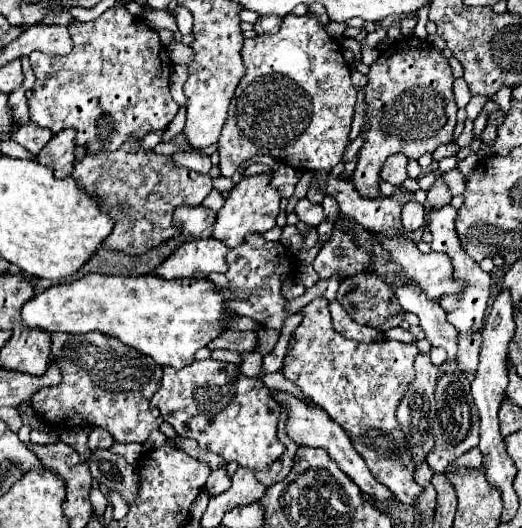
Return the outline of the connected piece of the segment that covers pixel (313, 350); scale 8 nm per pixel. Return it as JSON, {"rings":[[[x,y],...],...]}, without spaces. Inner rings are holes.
{"rings":[[[317,297],[307,307],[303,307],[303,321],[291,335],[289,353],[285,355],[285,361],[283,361],[283,375],[289,381],[297,383],[307,397],[311,397],[317,405],[321,405],[327,411],[327,415],[349,433],[353,447],[365,459],[365,463],[369,465],[375,479],[381,481],[383,485],[387,485],[401,503],[409,503],[409,505],[417,503],[419,495],[423,493],[423,487],[417,485],[417,481],[413,477],[415,465],[411,461],[409,447],[407,447],[405,435],[401,431],[401,423],[397,423],[395,411],[401,403],[401,397],[403,397],[407,385],[413,381],[413,359],[417,353],[419,353],[417,345],[409,345],[409,343],[401,343],[401,341],[385,339],[385,341],[365,345],[365,343],[359,343],[353,339],[345,339],[341,333],[333,331],[327,299]]]}

